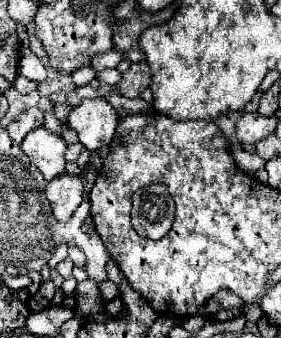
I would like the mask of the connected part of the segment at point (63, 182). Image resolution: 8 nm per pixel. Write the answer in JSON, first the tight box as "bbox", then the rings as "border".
{"bbox":[46,173,84,223],"border":[[[68,173],[48,183],[46,199],[50,201],[52,213],[58,219],[58,223],[66,223],[74,215],[74,211],[82,203],[82,189],[84,189],[82,179]]]}

